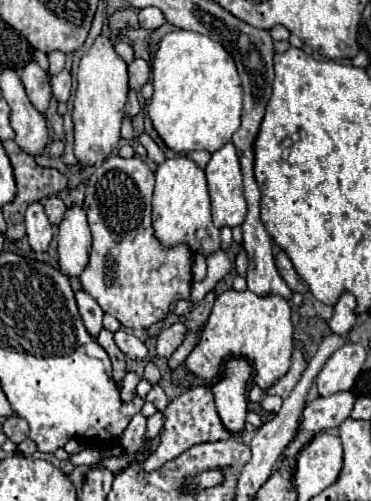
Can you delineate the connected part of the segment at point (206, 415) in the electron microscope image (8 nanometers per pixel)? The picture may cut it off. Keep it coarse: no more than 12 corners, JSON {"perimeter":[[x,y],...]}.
{"perimeter":[[210,387],[168,403],[154,471],[192,445],[230,439]]}

